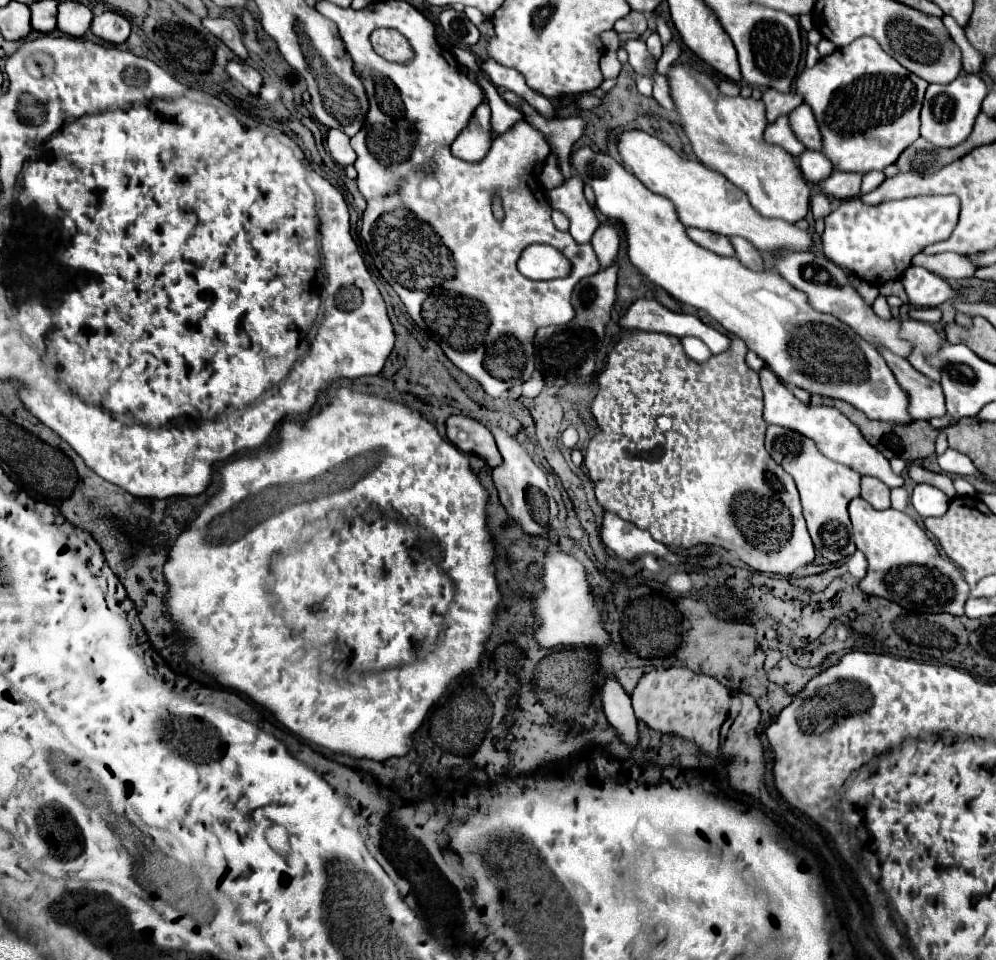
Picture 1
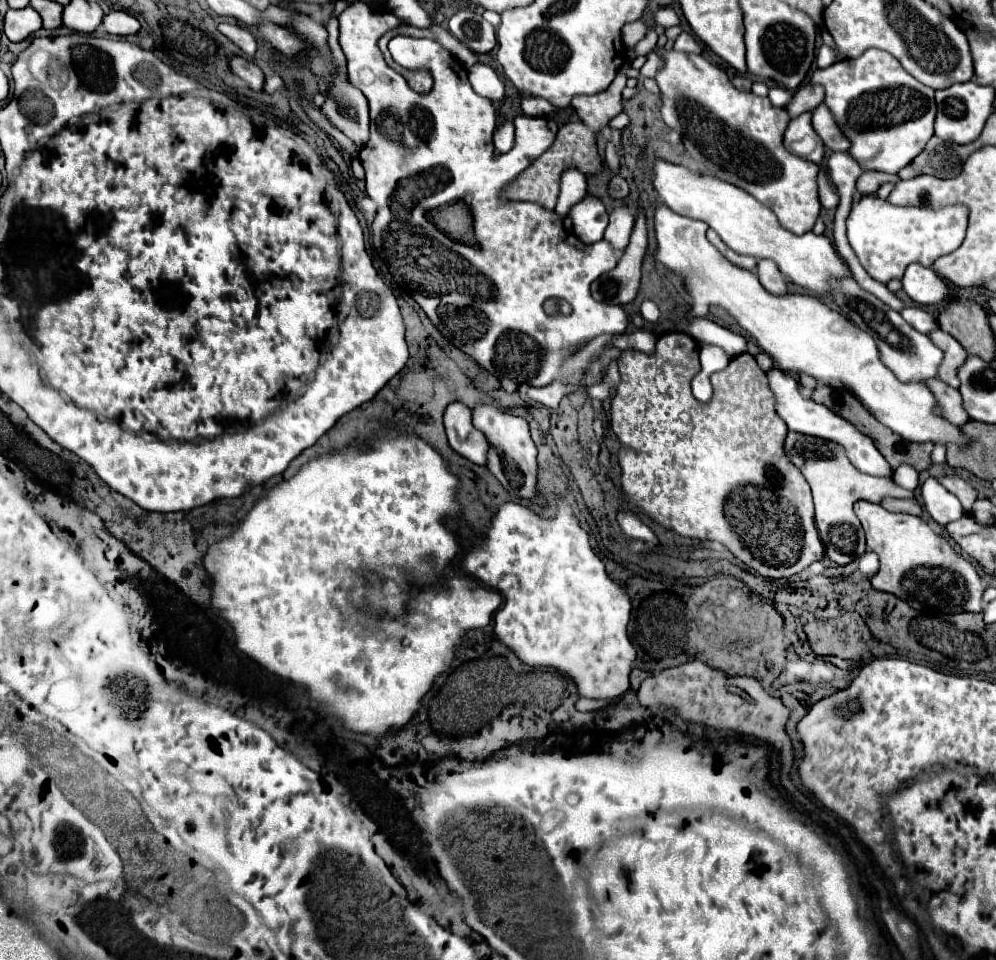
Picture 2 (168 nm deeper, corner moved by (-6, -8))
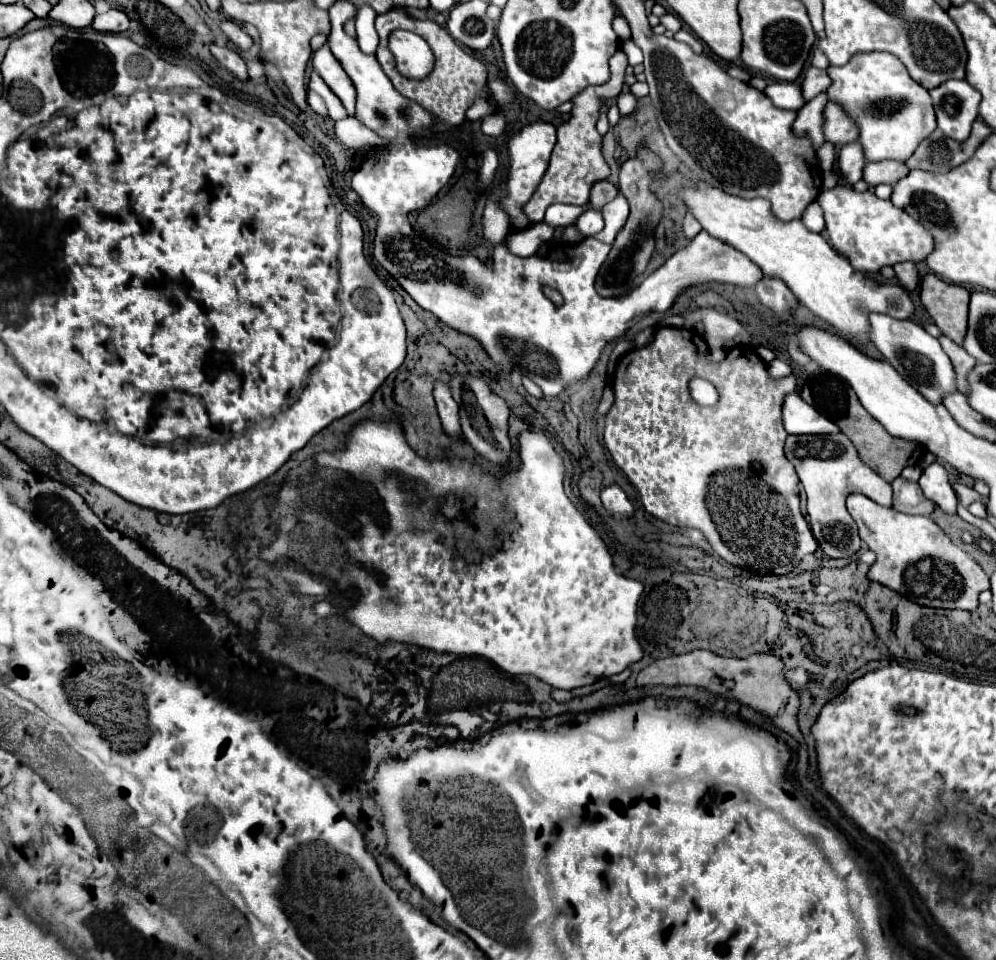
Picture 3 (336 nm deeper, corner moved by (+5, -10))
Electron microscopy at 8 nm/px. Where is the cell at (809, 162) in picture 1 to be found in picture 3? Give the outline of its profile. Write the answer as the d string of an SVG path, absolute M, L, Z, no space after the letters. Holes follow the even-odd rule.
M859 142L845 144L839 150L839 174L847 184L855 184L863 178L865 168L865 154L861 150Z

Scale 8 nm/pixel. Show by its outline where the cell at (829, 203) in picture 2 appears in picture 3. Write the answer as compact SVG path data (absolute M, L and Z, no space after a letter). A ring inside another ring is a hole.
M825 142L819 150L817 150L817 158L819 158L819 166L823 172L831 170L835 166L837 160L837 148L831 142Z

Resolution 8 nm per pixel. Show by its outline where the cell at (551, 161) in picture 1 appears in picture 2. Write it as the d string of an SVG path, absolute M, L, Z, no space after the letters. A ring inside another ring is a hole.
M568 166L560 176L560 194L558 194L556 214L560 218L566 218L570 206L580 202L584 196L586 196L586 178L584 178L584 174L578 168Z

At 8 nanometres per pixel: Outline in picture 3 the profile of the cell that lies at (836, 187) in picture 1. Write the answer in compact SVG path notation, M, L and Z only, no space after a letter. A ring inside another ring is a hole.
M869 162L865 166L863 180L867 180L871 186L895 184L907 172L909 172L909 168L905 166L905 162Z

